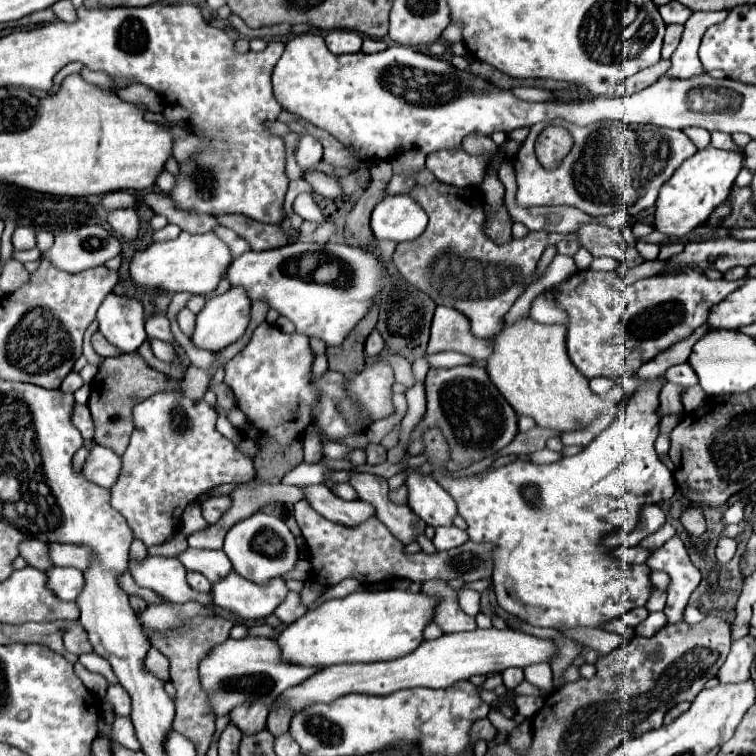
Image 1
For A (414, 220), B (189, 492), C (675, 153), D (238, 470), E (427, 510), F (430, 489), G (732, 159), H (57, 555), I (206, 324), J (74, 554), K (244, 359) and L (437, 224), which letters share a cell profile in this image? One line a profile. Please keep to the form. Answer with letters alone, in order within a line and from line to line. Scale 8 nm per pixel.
A
B D
C
E F
G
H J
I
K
L

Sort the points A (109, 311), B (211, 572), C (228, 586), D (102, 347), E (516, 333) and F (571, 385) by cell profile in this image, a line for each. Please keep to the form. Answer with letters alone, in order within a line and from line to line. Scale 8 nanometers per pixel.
A
B
C
D
E F

